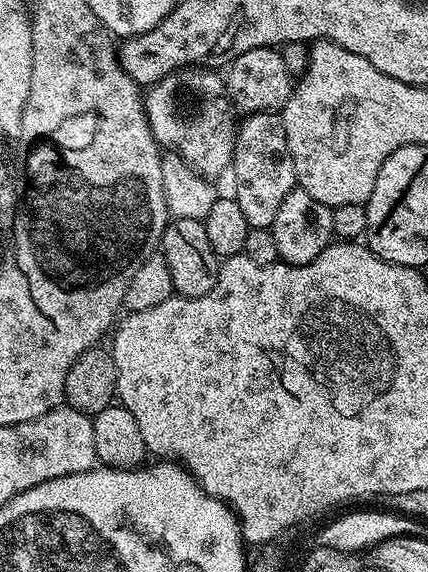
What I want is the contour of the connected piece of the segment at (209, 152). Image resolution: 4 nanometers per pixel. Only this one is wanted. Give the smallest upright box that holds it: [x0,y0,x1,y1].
[145,67,236,179]

